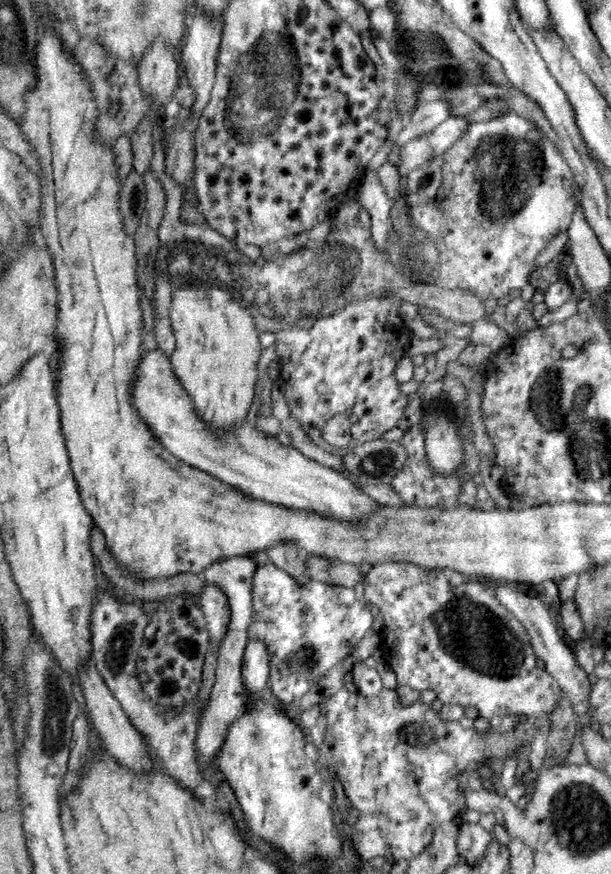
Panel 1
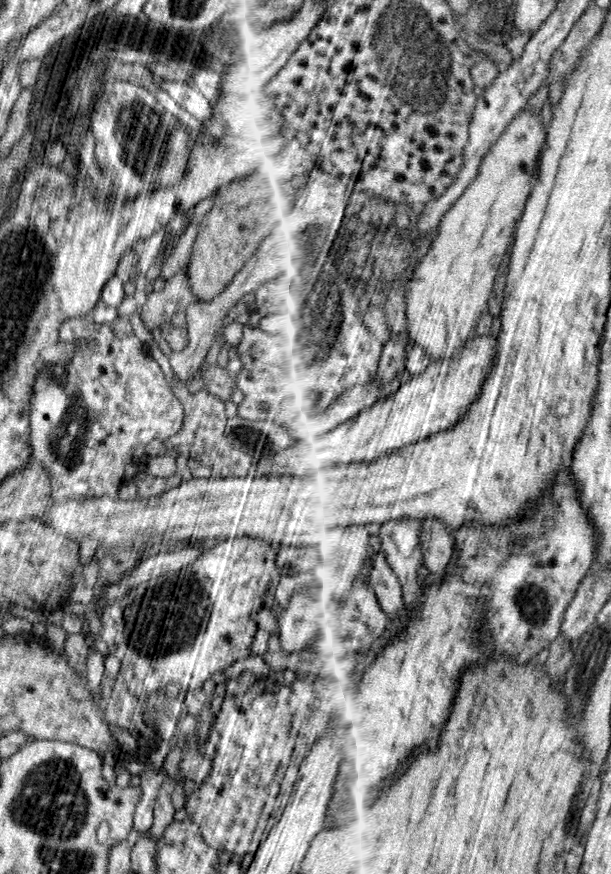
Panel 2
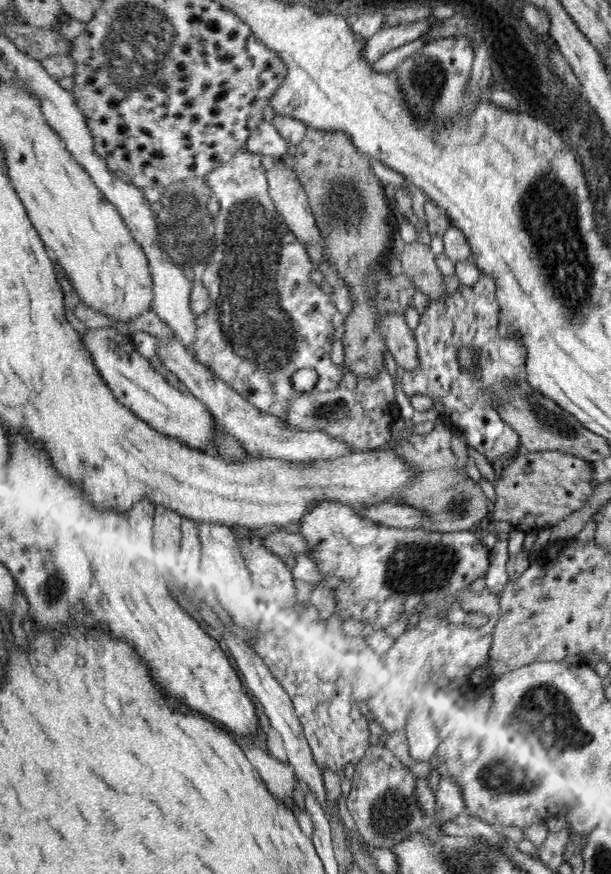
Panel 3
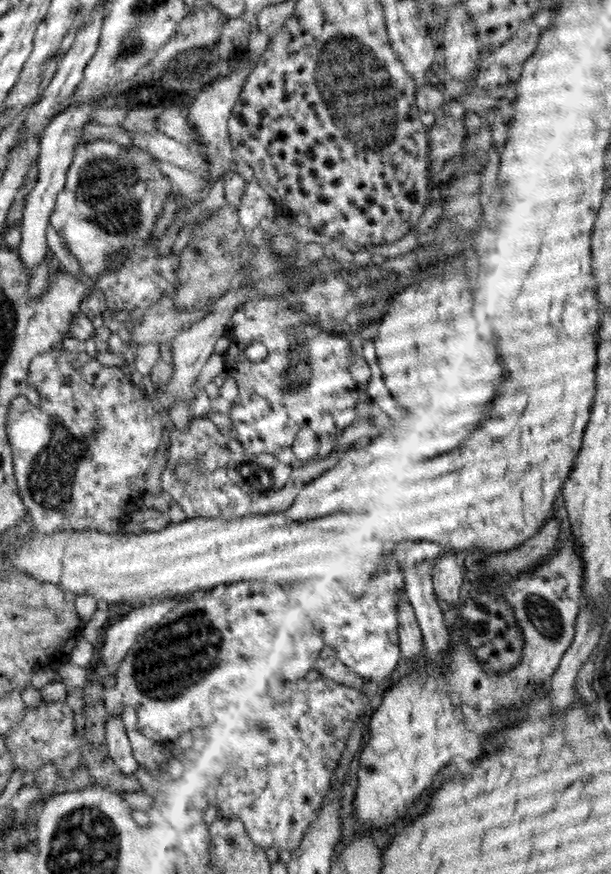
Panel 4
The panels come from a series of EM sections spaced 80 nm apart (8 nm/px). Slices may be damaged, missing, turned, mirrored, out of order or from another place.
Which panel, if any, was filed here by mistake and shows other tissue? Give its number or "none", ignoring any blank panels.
none

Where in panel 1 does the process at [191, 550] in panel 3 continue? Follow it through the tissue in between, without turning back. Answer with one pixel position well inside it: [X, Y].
[255, 661]

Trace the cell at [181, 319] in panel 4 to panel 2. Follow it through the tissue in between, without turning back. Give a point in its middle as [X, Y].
[176, 294]

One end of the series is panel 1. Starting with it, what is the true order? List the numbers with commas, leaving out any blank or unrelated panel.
1, 4, 2, 3

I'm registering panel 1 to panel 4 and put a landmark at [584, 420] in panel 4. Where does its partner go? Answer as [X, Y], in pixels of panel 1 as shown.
[68, 447]

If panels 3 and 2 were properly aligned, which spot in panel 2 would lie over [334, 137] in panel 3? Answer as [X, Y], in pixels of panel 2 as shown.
[230, 183]

